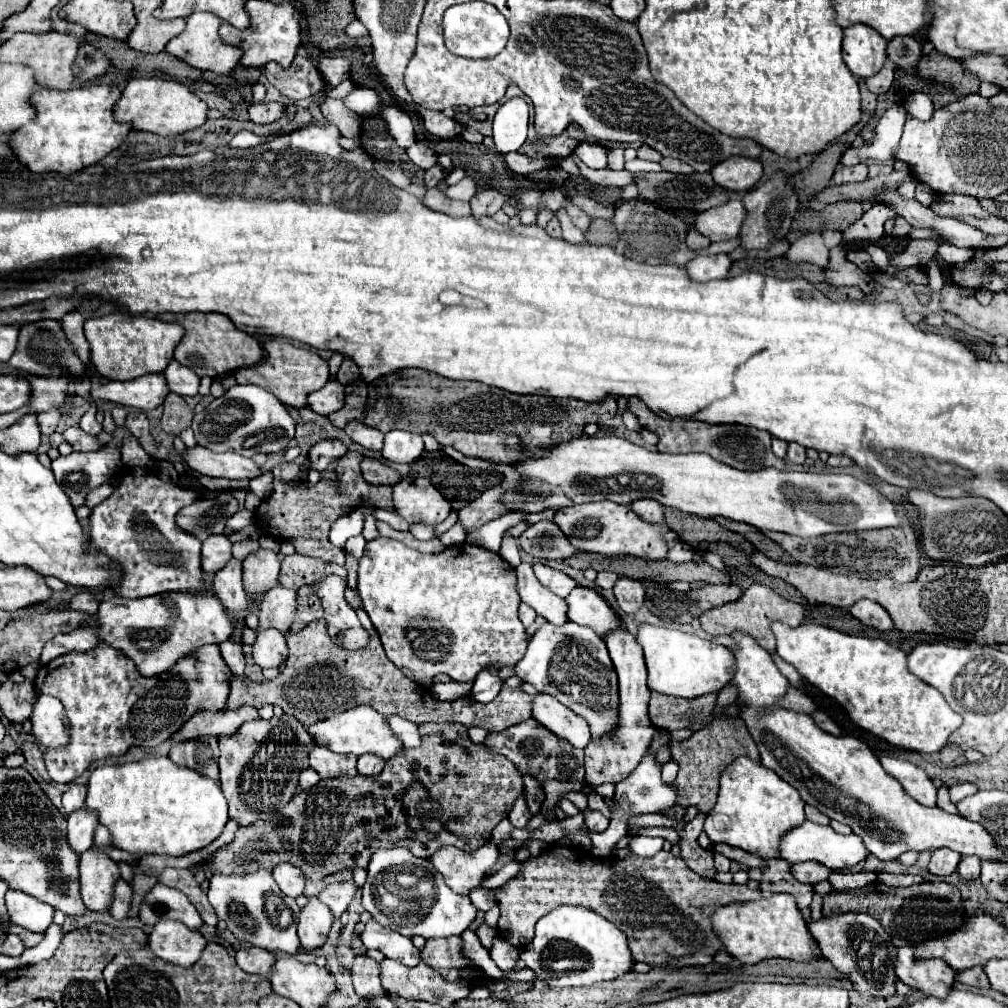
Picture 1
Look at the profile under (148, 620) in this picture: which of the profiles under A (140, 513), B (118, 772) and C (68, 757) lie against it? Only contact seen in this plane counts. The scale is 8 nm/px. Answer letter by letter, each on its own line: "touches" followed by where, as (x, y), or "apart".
A: touches (158, 594)
B: apart
C: touches (129, 658)

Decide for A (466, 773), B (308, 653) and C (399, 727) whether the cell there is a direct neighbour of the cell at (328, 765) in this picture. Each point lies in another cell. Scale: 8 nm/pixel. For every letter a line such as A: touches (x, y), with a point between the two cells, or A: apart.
A: touches (339, 776)
B: apart
C: apart

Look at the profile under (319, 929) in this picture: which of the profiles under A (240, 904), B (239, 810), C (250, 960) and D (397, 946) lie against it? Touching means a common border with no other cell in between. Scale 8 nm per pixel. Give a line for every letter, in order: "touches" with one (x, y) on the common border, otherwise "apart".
A: touches (297, 928)
B: apart
C: apart
D: apart

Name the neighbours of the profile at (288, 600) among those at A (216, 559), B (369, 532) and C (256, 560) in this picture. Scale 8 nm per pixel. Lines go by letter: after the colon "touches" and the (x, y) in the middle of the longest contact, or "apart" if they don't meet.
A: apart
B: apart
C: touches (264, 593)

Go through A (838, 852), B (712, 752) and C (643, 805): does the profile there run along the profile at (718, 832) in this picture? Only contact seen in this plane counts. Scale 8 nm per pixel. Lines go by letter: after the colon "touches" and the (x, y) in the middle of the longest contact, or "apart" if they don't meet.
A: touches (785, 834)
B: touches (721, 776)
C: apart

